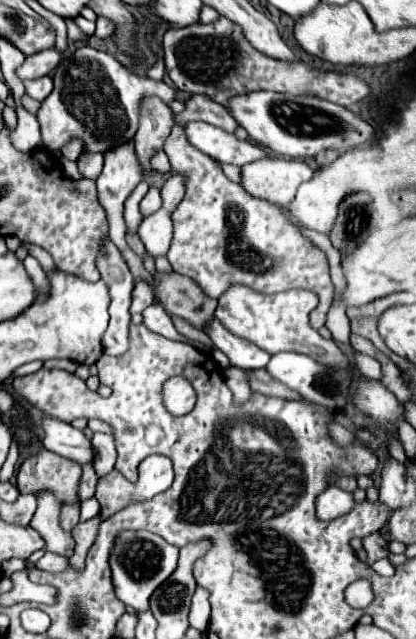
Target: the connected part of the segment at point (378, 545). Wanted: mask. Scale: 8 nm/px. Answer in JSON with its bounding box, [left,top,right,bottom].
[364,531,390,565]

